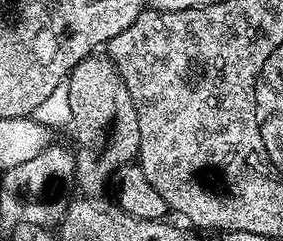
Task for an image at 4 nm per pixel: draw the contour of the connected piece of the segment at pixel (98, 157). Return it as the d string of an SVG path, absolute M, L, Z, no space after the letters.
M106 55L81 59L65 83L69 87L71 125L79 140L79 149L74 150L75 179L84 194L99 195L110 181L112 184L123 165L132 164L139 156L137 107L129 95L129 87L125 87L117 67Z

